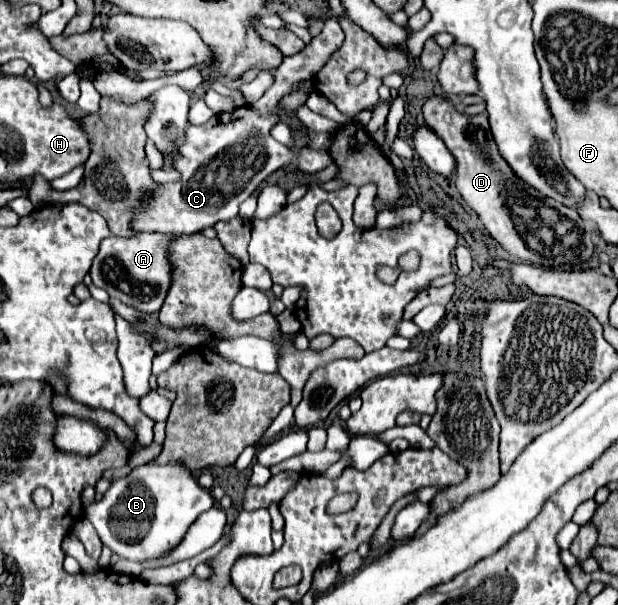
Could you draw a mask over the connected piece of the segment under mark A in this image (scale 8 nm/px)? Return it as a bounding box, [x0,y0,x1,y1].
[90,232,172,314]

